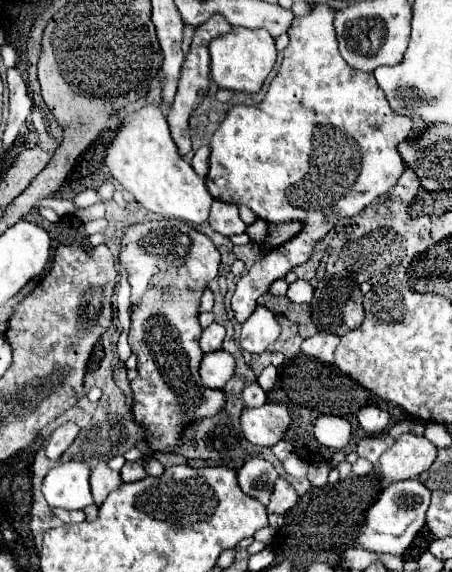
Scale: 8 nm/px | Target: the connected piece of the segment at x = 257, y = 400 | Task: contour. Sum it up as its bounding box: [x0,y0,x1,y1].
[242,382,266,408]

